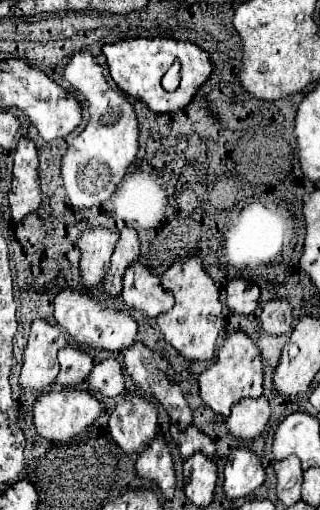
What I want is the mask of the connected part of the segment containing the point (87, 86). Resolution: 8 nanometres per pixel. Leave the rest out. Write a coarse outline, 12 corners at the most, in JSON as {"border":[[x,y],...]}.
{"border":[[91,53],[63,81],[87,127],[63,155],[75,207],[113,195],[137,155],[137,119]]}

